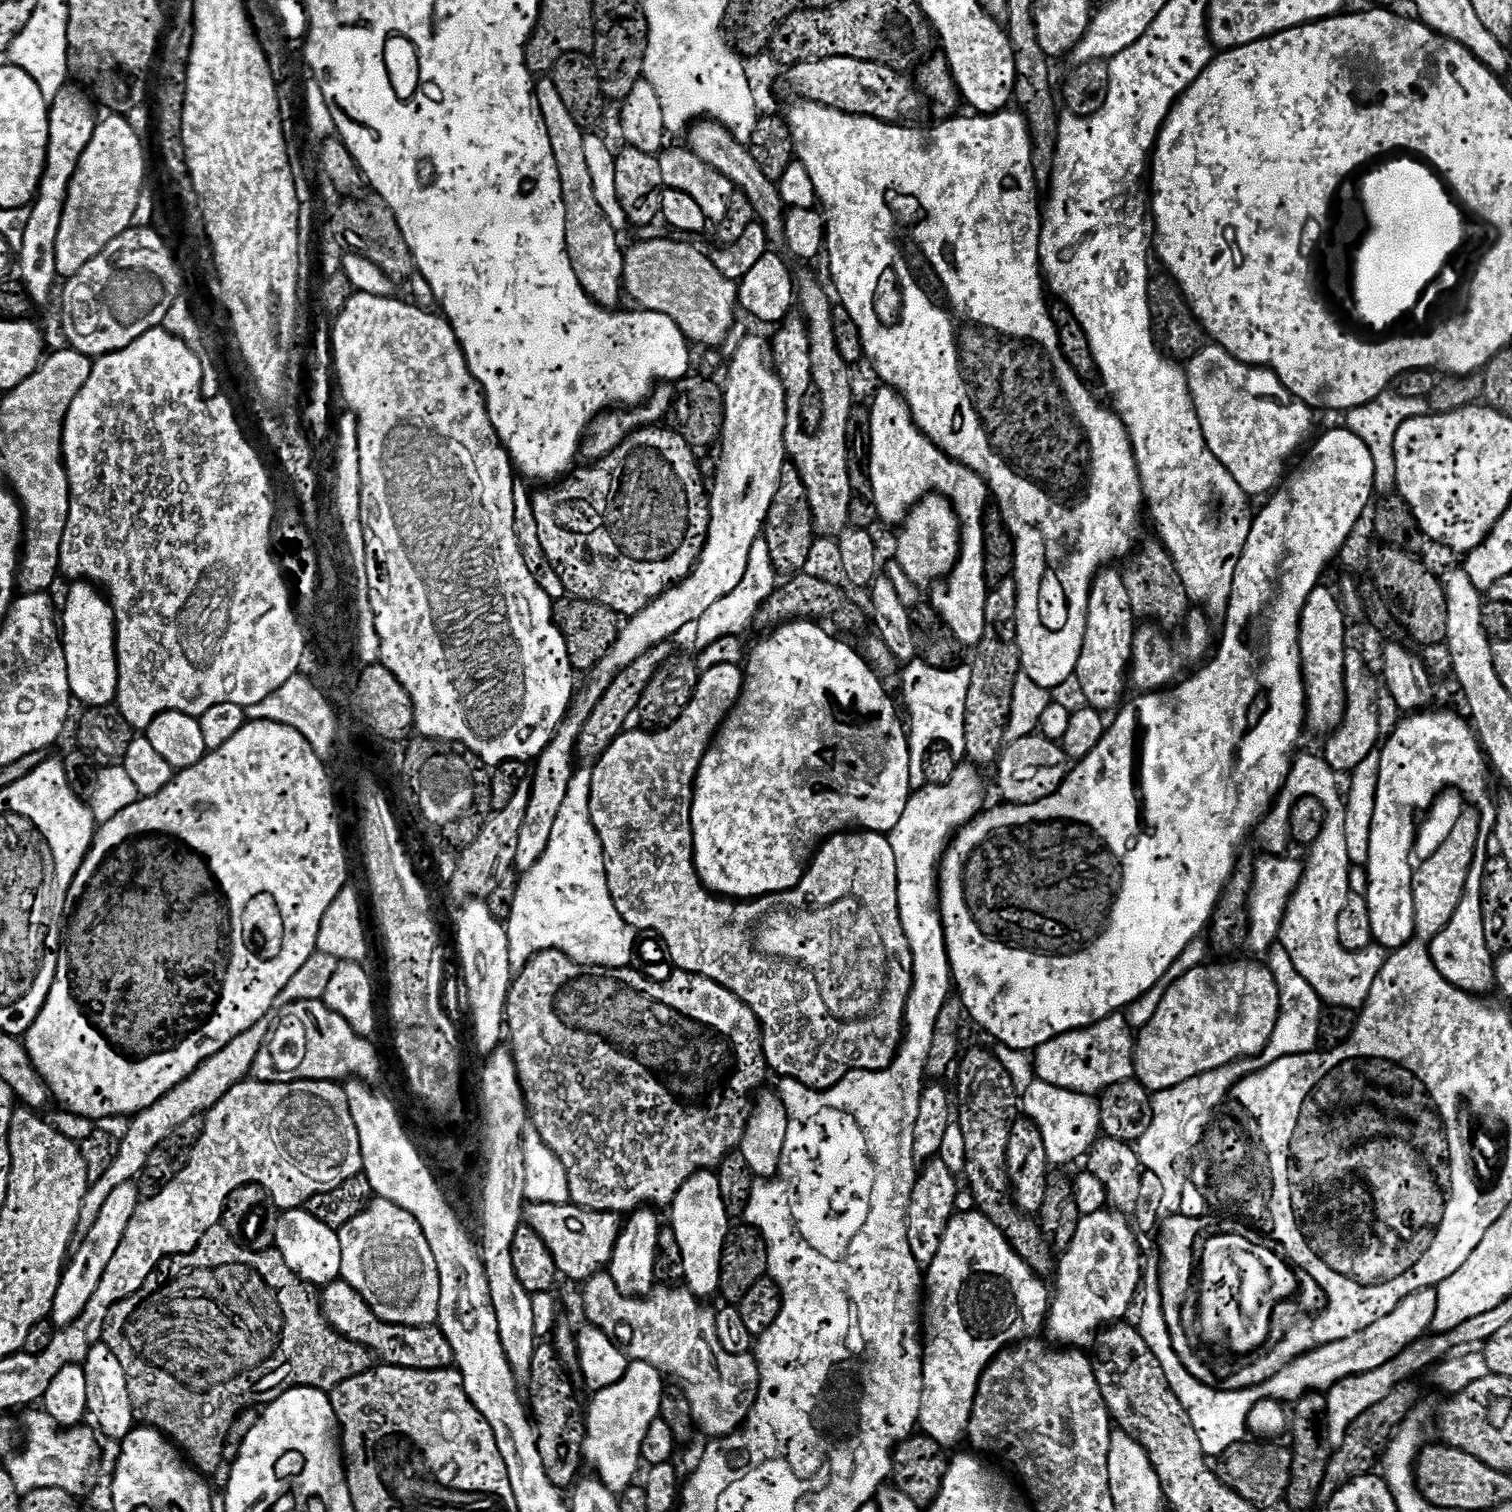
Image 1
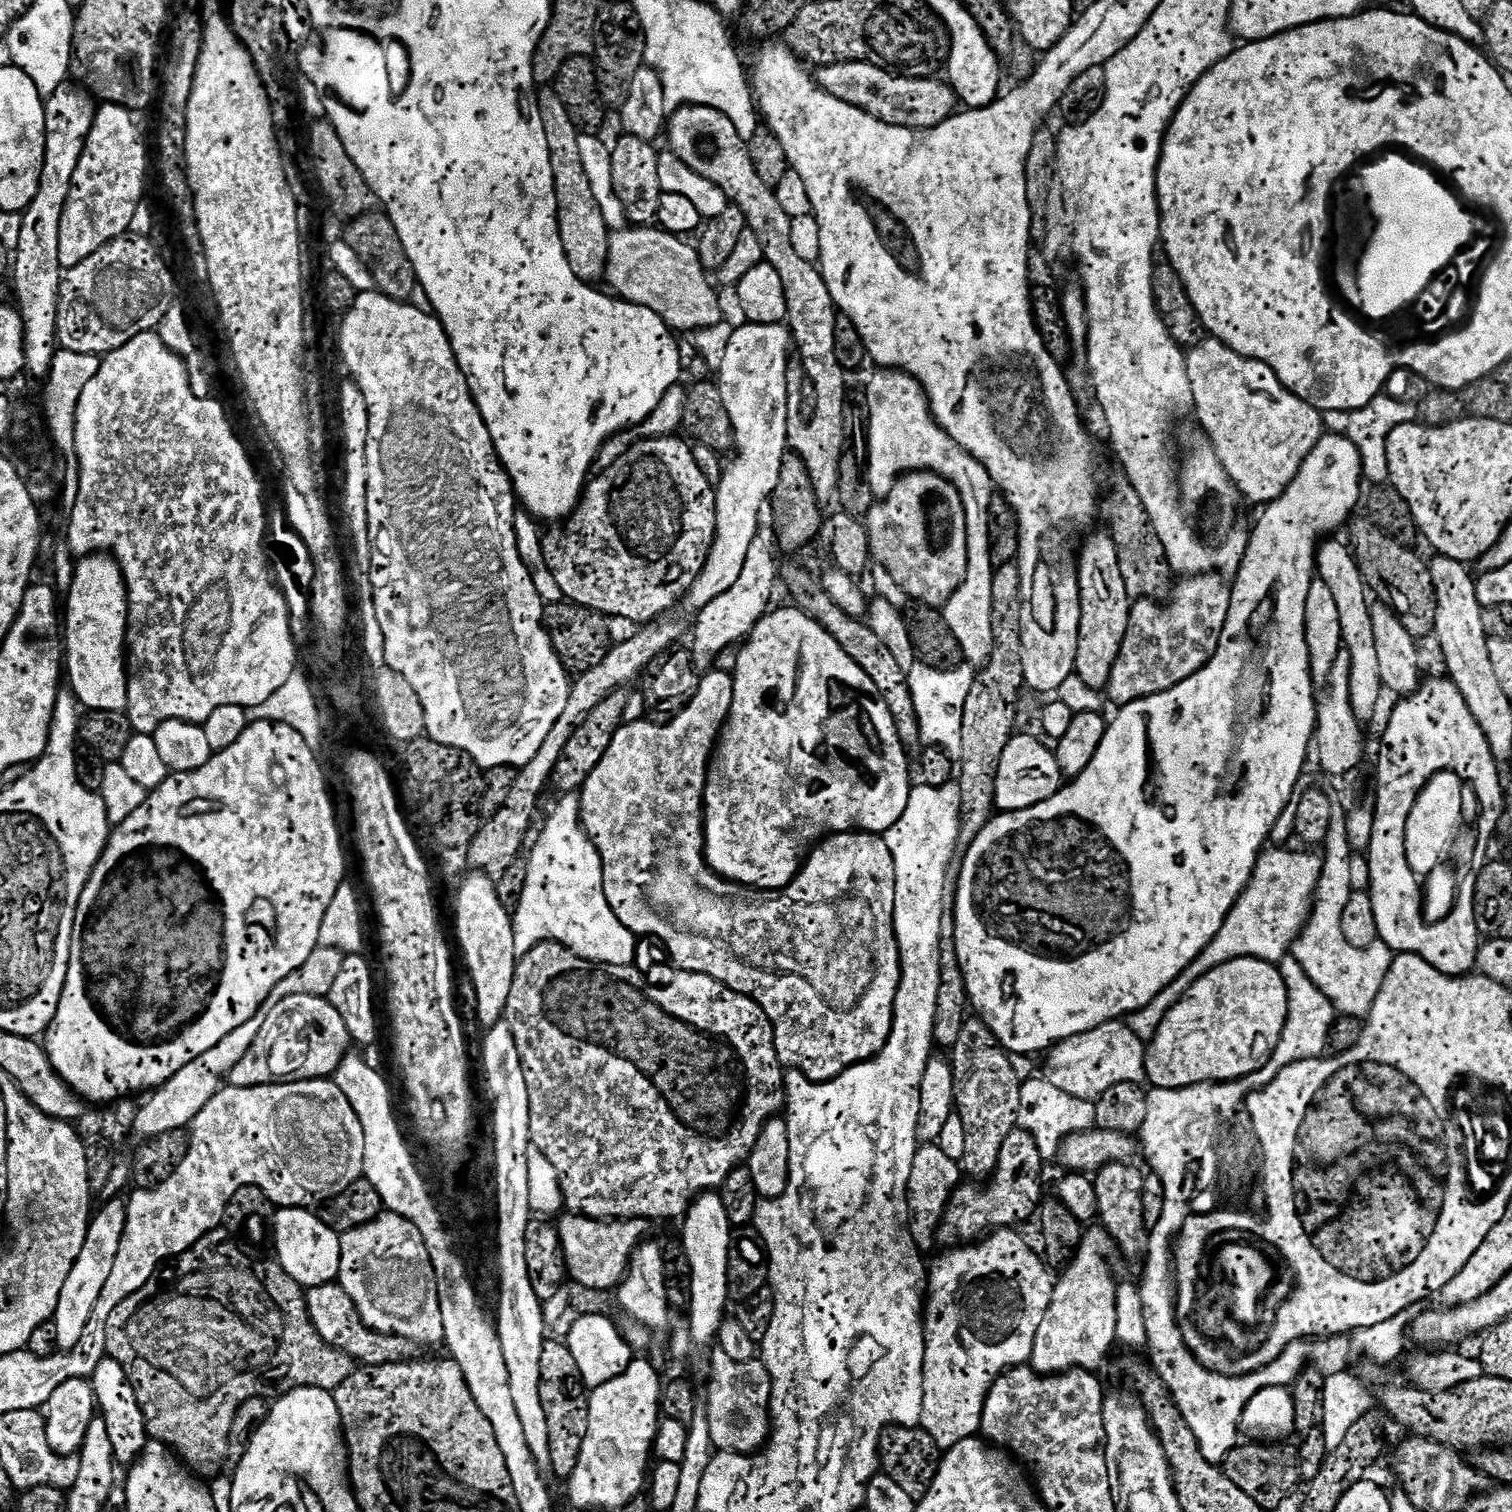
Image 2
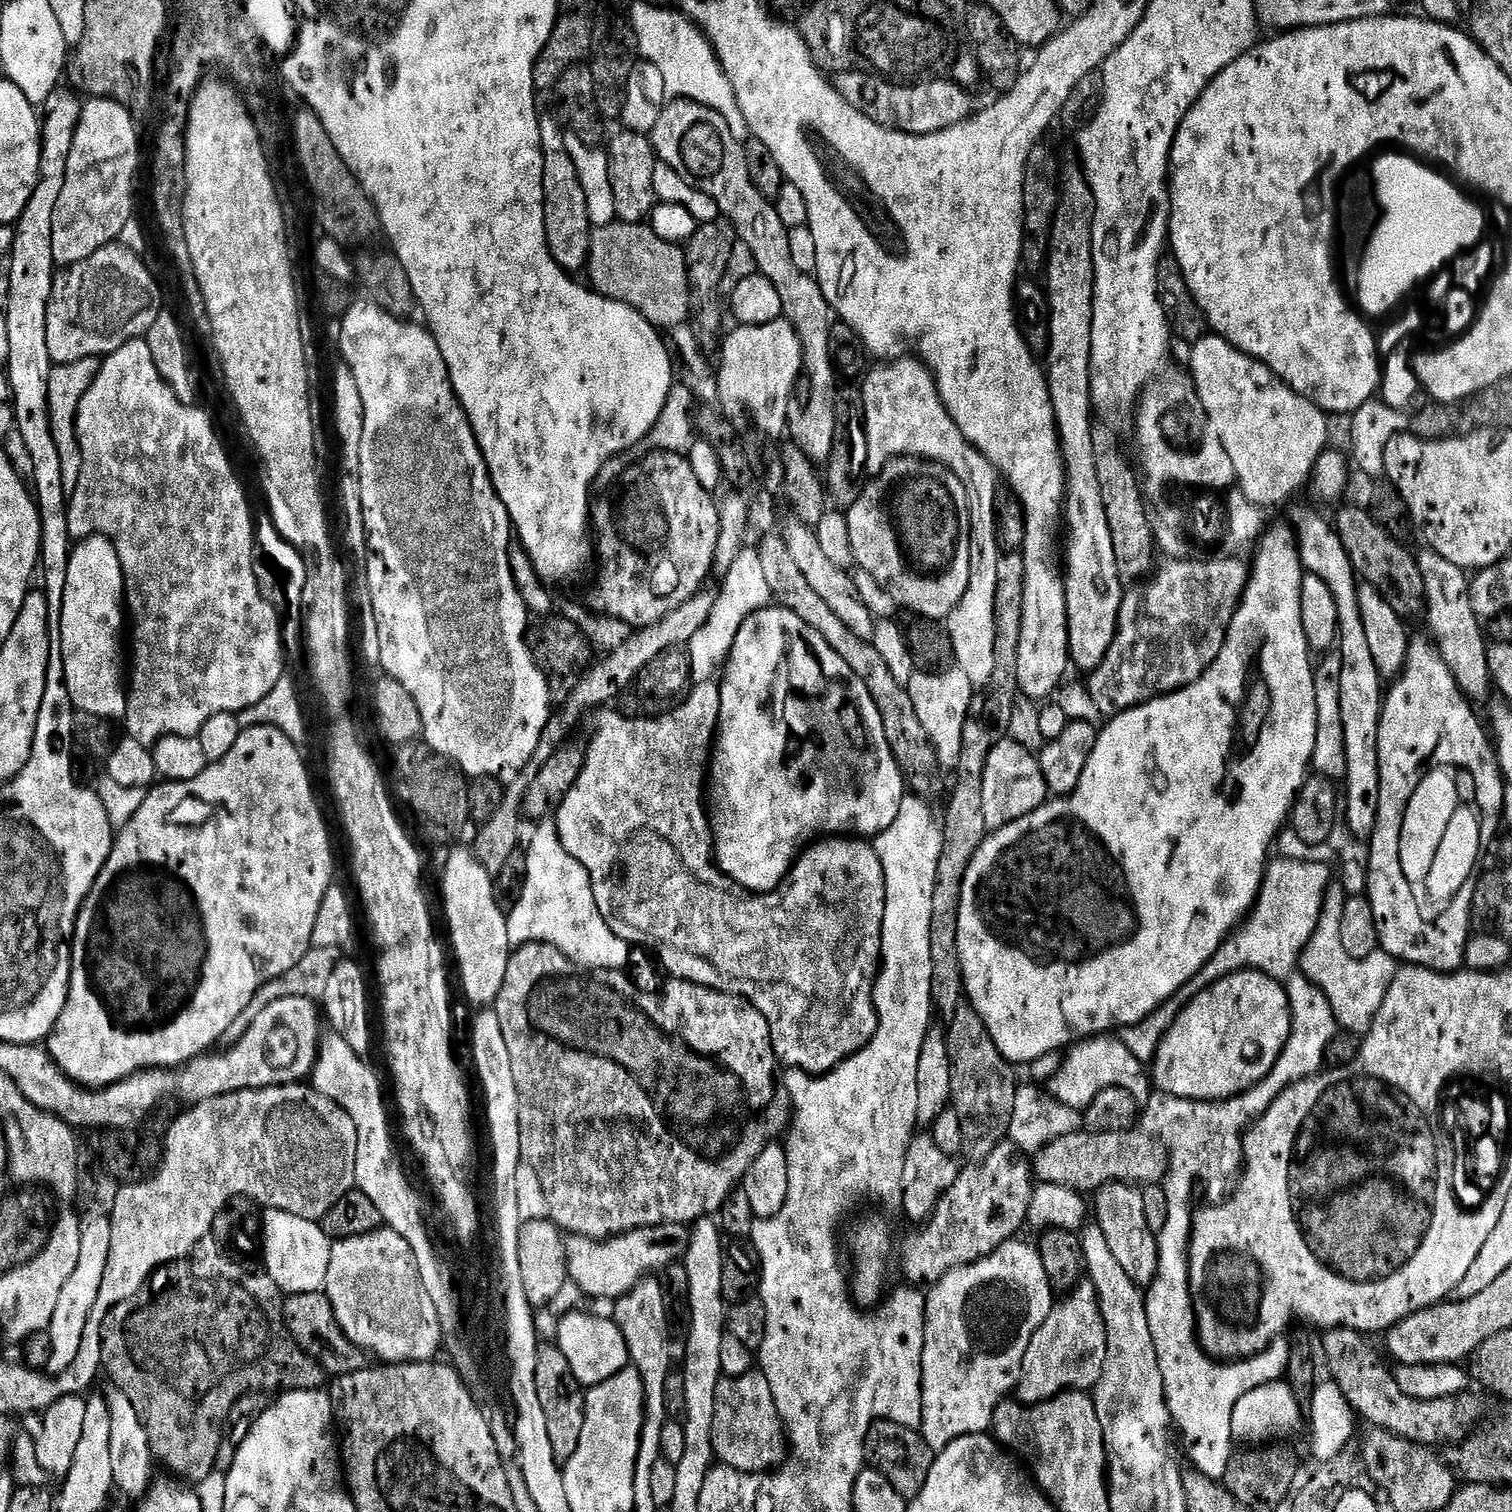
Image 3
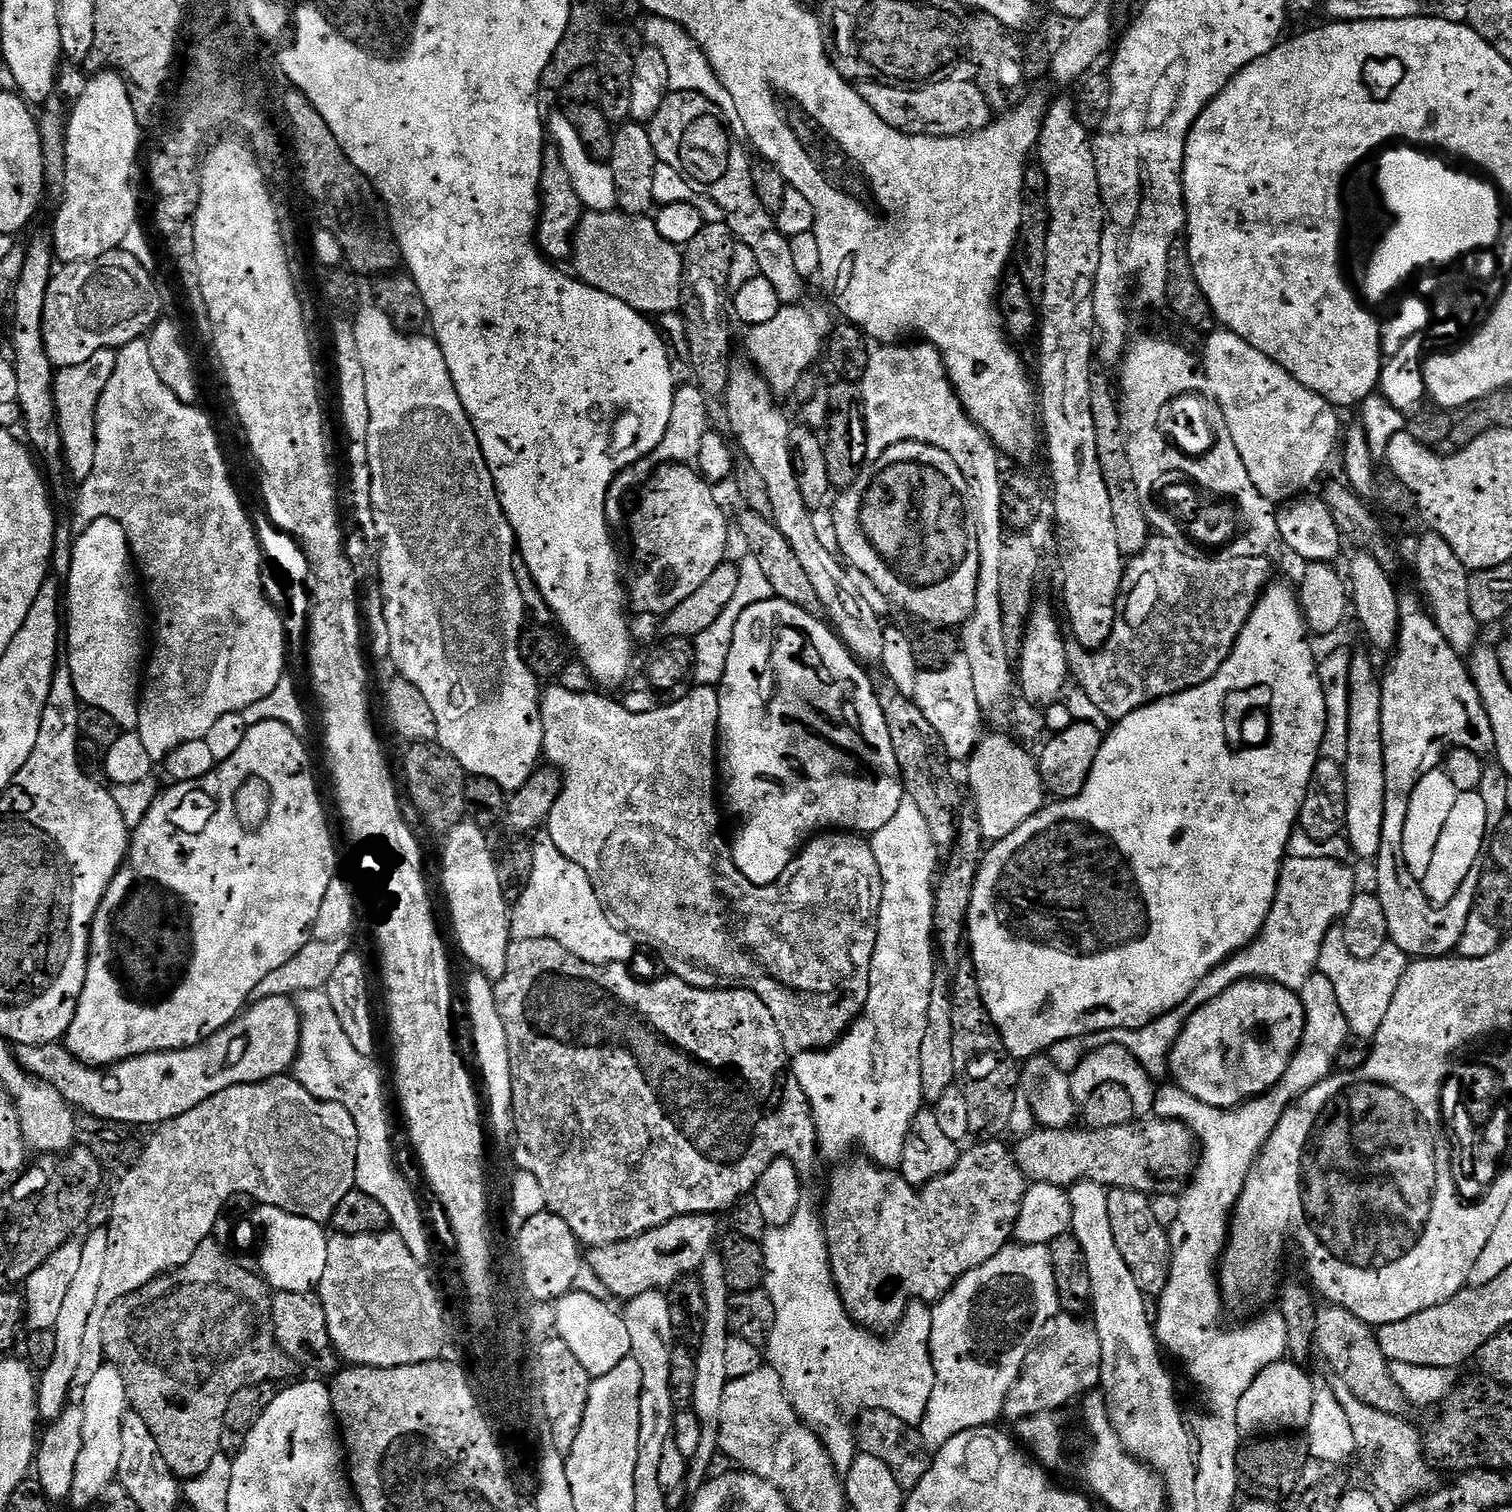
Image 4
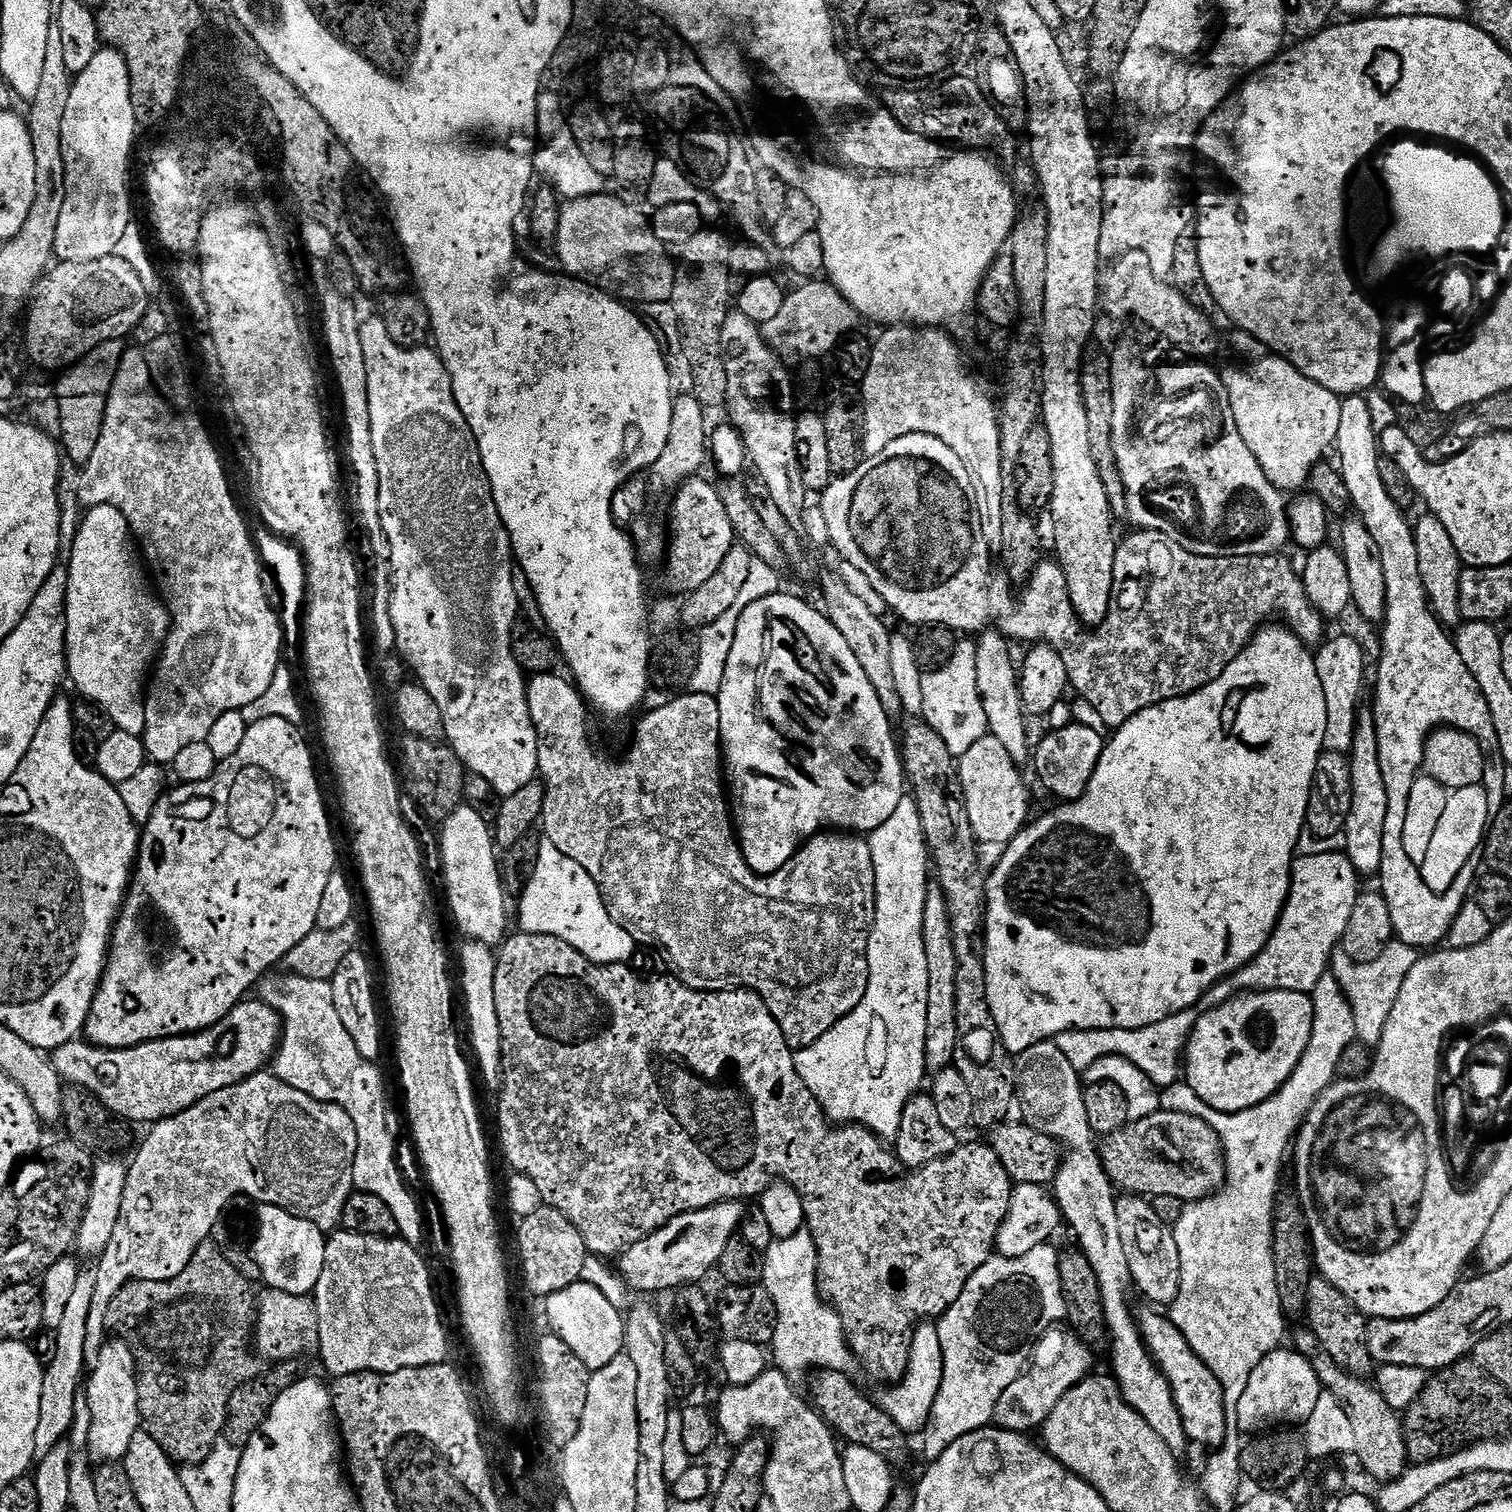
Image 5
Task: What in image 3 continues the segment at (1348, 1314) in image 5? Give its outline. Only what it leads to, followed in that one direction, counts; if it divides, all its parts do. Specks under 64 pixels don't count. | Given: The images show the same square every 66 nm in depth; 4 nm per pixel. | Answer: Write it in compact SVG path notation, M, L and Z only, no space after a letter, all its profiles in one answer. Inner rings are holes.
M1341 1326L1325 1331L1323 1336L1322 1356L1327 1366L1332 1367L1331 1375L1355 1411L1369 1420L1369 1425L1418 1444L1440 1446L1436 1444L1443 1440L1459 1441L1485 1419L1487 1402L1480 1396L1471 1396L1472 1392L1468 1390L1460 1393L1458 1399L1423 1401L1408 1396L1400 1389L1400 1382L1390 1368L1388 1372L1387 1366L1380 1364L1375 1350L1364 1341L1367 1340L1365 1333Z

